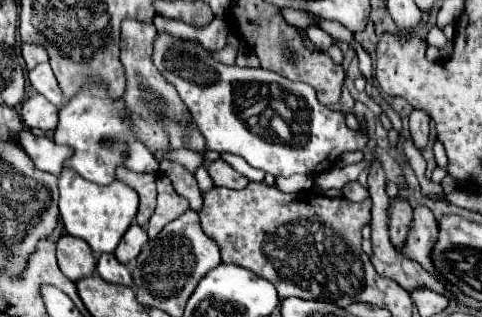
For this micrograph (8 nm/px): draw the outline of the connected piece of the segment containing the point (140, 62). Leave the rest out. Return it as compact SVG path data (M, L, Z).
M124 20L122 38L120 38L120 44L122 44L120 62L122 62L124 72L126 72L126 92L122 96L124 106L134 116L156 120L160 124L162 122L174 122L174 124L180 124L182 128L188 130L192 126L192 114L188 112L186 104L180 100L180 94L176 92L176 88L158 72L158 68L152 62L154 40L156 40L154 24Z

